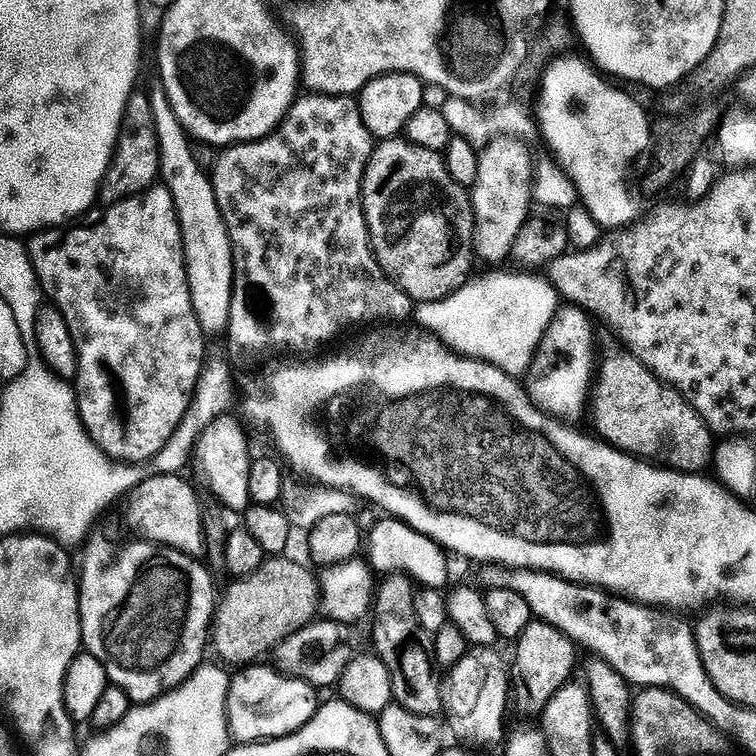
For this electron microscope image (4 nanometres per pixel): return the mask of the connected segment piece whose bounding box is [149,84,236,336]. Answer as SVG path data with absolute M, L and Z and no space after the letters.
M156 84L152 92L149 100L152 104L153 127L159 138L161 179L172 195L183 230L192 305L205 335L212 336L230 328L232 319L232 289L236 286L236 261L232 239L221 208L217 204L211 177L196 162L189 144L190 138L174 114L167 92L160 84Z

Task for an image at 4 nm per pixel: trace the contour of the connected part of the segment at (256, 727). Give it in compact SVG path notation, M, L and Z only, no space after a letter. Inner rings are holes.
M248 666L231 681L228 689L228 731L233 741L241 745L281 740L299 728L304 728L316 717L317 689L312 685L285 678L271 667Z

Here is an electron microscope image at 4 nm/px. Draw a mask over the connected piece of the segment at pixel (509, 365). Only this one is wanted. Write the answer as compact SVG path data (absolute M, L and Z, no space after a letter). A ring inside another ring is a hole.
M484 276L475 280L445 300L419 305L415 323L429 328L433 337L458 356L493 364L507 376L527 377L552 320L562 308L560 293L544 276Z

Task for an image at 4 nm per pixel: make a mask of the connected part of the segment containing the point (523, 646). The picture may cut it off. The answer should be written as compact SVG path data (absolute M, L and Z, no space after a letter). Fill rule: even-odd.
M533 622L521 634L516 648L516 665L510 668L510 676L518 687L524 691L524 696L536 707L542 710L560 693L561 688L573 679L572 671L576 668L577 645L573 640L557 628L545 622Z

